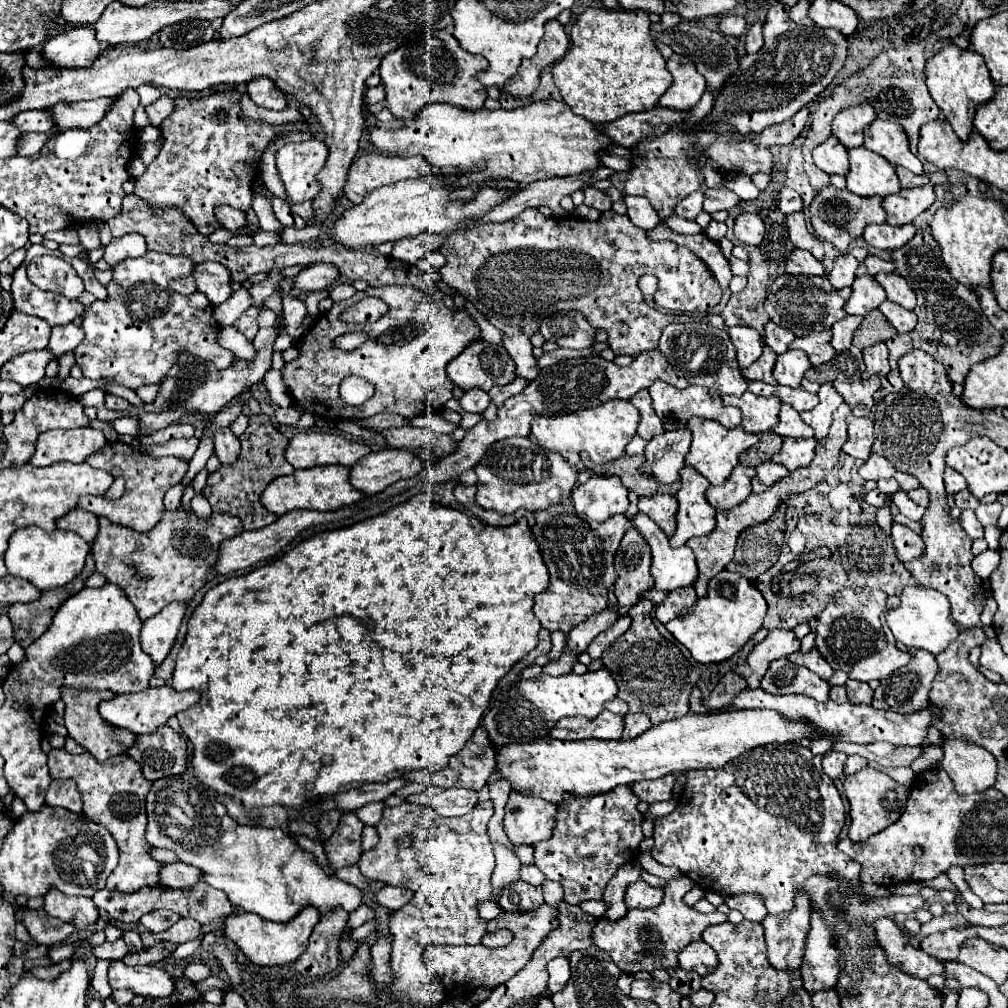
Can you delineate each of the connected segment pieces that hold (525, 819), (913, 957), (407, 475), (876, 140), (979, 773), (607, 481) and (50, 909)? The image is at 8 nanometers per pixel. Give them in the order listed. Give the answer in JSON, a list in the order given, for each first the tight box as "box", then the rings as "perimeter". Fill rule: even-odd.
[{"box":[504,791,558,845],"perimeter":[[[512,791],[506,803],[504,831],[516,845],[534,845],[552,837],[556,813],[558,807],[552,803]]]},{"box":[874,917,946,979],"perimeter":[[[890,917],[876,919],[874,925],[876,925],[876,937],[882,949],[886,951],[890,963],[900,965],[906,973],[916,975],[920,979],[928,979],[930,975],[946,977],[944,963],[924,953],[922,949],[912,947],[904,937],[904,933],[900,931],[900,927]]]},{"box":[350,449,422,495],"perimeter":[[[380,449],[364,455],[350,469],[350,483],[364,495],[378,495],[400,479],[412,479],[422,471],[422,461],[402,449]]]},{"box":[864,119,924,175],"perimeter":[[[880,119],[870,123],[864,129],[864,147],[876,151],[884,159],[888,159],[892,165],[906,167],[916,175],[924,173],[920,159],[910,151],[908,137],[904,135],[904,129],[898,123],[880,121]]]},{"box":[942,739,998,795],"perimeter":[[[956,739],[944,741],[942,769],[950,775],[960,795],[972,795],[994,787],[998,775],[996,759],[984,751],[984,747]]]},{"box":[572,475,628,521],"perimeter":[[[594,475],[572,491],[572,503],[576,513],[604,521],[628,509],[628,491],[616,475]]]},{"box":[44,889,98,931],"perimeter":[[[50,889],[44,899],[46,899],[44,911],[50,917],[56,917],[64,923],[74,925],[76,931],[88,931],[98,923],[98,911],[92,899],[68,897],[56,889]]]}]

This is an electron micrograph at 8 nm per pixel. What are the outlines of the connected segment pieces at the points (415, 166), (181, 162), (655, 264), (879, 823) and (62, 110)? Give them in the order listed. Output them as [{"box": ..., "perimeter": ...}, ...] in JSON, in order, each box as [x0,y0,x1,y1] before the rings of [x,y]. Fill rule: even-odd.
[{"box":[344,151,432,205],"perimeter":[[[378,151],[364,153],[358,159],[354,159],[350,165],[348,181],[344,185],[344,195],[356,205],[362,203],[364,197],[372,193],[376,187],[424,175],[432,175],[430,163],[424,159],[424,155],[398,159],[396,155],[380,155]]]},{"box":[134,91,312,235],"perimeter":[[[222,91],[204,97],[174,99],[172,115],[160,125],[166,143],[146,173],[134,183],[134,193],[144,199],[152,211],[184,211],[202,235],[210,235],[214,229],[220,229],[214,217],[218,205],[230,205],[240,211],[250,209],[252,181],[258,177],[264,149],[280,135],[312,131],[306,119],[284,125],[254,121],[242,113],[240,97],[240,91]]]},{"box":[438,209,710,381],"perimeter":[[[524,209],[516,219],[504,223],[482,223],[474,229],[452,231],[446,237],[446,243],[442,243],[440,253],[446,257],[446,265],[438,269],[442,281],[466,297],[486,317],[486,321],[504,333],[504,349],[516,363],[516,375],[528,381],[538,377],[530,337],[540,329],[540,319],[544,319],[548,311],[580,311],[596,329],[608,331],[608,345],[616,355],[636,357],[644,351],[658,349],[662,329],[674,323],[674,315],[664,315],[642,299],[638,279],[644,273],[668,279],[690,277],[688,273],[710,273],[706,263],[686,247],[672,241],[650,241],[626,215],[612,210],[602,213],[597,221],[584,221],[578,217],[544,217],[538,209]]]},{"box":[844,767,908,843],"perimeter":[[[864,767],[858,773],[848,775],[844,779],[844,793],[848,797],[850,813],[852,813],[848,839],[852,839],[856,843],[868,839],[870,835],[884,831],[892,823],[896,823],[896,819],[900,819],[900,815],[904,813],[904,803],[908,799],[908,787],[900,785],[898,781],[888,777],[884,771],[878,771],[872,767]]]},{"box":[52,97,114,129],"perimeter":[[[104,97],[96,101],[76,101],[73,103],[60,103],[52,107],[52,115],[56,119],[56,125],[66,129],[88,128],[98,123],[110,109],[112,109],[114,97]]]}]

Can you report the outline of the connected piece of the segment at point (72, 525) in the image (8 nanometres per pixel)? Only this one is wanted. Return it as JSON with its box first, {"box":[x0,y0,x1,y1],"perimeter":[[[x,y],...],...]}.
{"box":[58,509,98,543],"perimeter":[[[76,509],[58,519],[58,529],[78,533],[86,543],[92,543],[98,533],[98,517],[86,509]]]}

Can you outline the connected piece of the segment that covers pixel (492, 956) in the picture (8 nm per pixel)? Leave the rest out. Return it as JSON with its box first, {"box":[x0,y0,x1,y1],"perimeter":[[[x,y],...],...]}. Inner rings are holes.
{"box":[424,905,558,995],"perimeter":[[[542,905],[536,911],[530,913],[502,913],[500,917],[488,921],[486,931],[498,931],[498,929],[510,929],[514,933],[514,939],[510,945],[506,947],[498,947],[498,949],[488,949],[482,945],[428,945],[424,949],[424,963],[428,965],[428,969],[440,977],[440,981],[446,985],[446,989],[452,995],[462,995],[468,989],[480,987],[482,983],[504,983],[510,977],[514,977],[530,959],[532,953],[536,951],[536,947],[550,935],[550,931],[554,931],[558,927],[558,909],[550,907],[550,905]]]}

